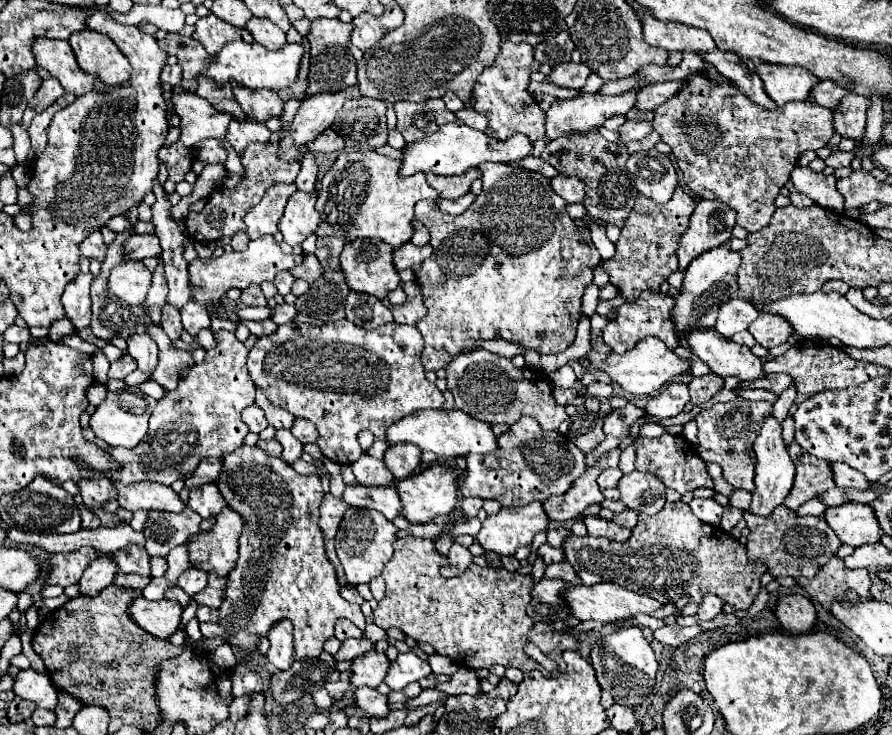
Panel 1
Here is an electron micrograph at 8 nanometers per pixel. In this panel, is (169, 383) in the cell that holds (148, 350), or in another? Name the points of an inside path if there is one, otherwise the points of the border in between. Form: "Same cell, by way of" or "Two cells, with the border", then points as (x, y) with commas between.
Two cells, with the border (145, 331), (152, 337), (159, 348), (159, 362), (156, 365), (156, 370), (151, 372), (151, 374)

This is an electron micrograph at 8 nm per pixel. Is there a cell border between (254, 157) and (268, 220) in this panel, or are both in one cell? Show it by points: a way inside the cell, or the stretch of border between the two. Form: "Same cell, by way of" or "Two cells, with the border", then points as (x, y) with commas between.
Two cells, with the border (246, 232), (245, 216), (252, 207), (255, 207), (260, 202), (268, 187), (277, 182), (294, 182)

